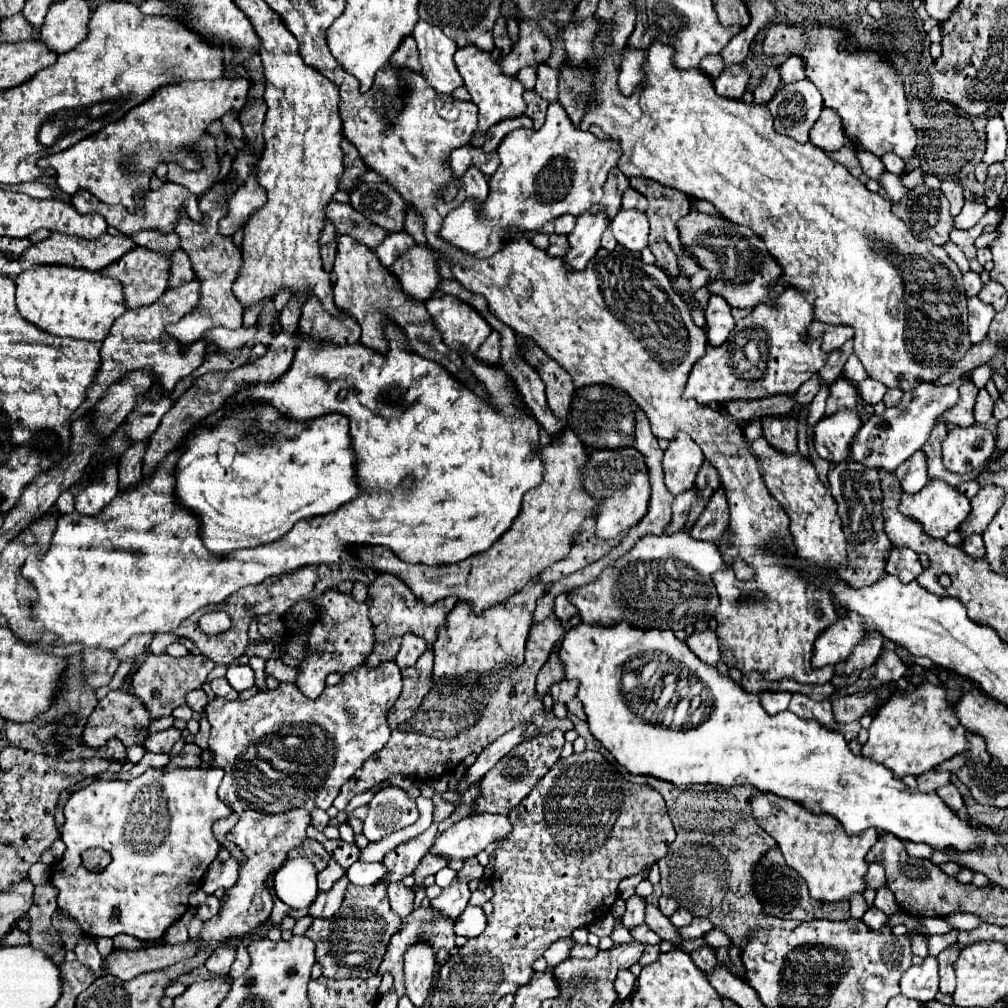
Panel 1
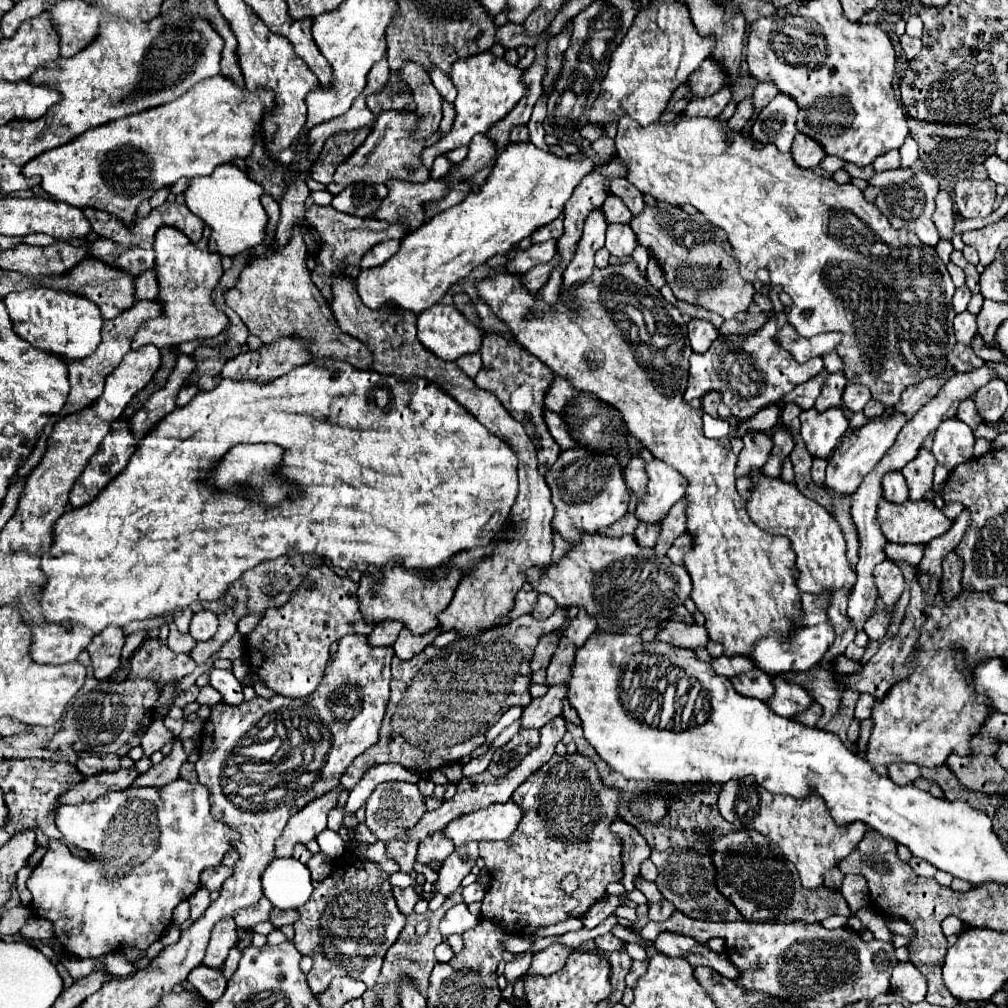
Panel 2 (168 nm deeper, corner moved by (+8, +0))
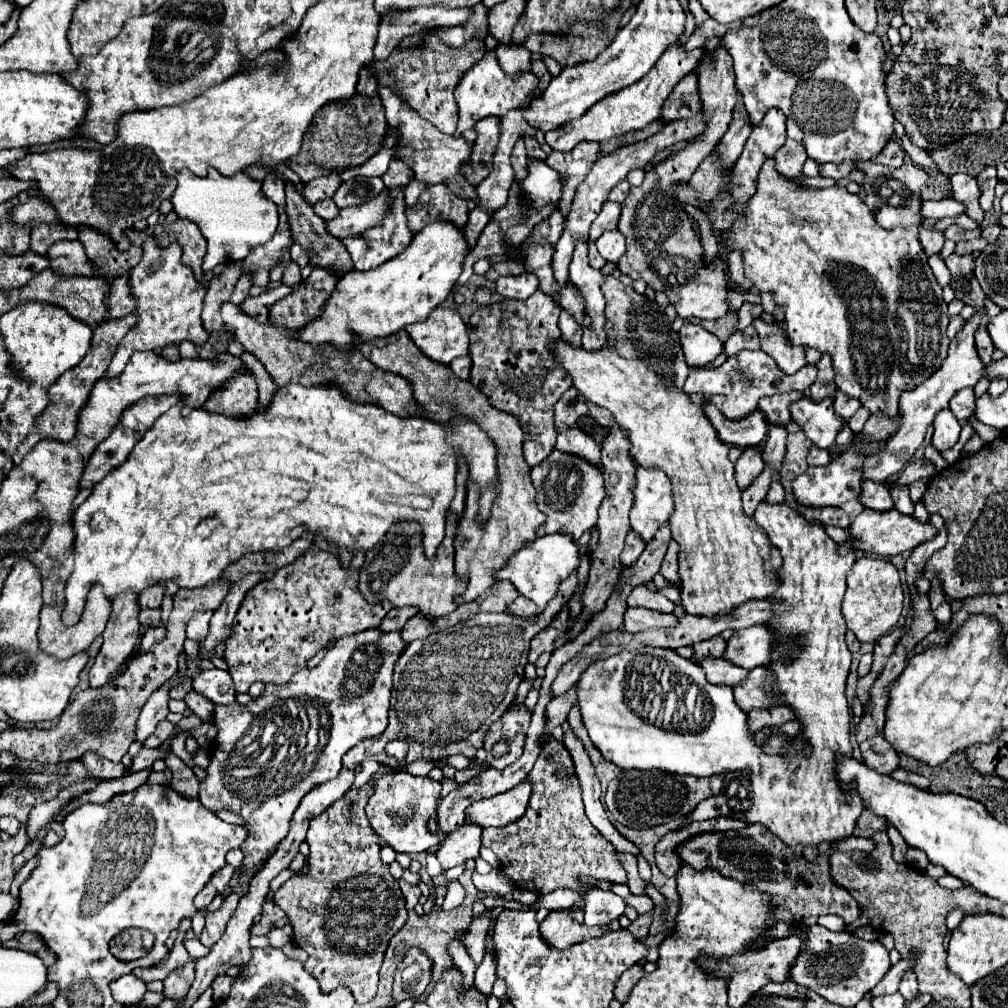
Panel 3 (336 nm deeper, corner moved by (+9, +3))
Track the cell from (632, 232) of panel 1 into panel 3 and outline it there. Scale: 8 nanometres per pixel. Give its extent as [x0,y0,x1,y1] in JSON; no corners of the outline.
[595,229,625,261]

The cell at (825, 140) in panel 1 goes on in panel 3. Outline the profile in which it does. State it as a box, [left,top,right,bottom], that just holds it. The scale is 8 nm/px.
[773,139,807,179]

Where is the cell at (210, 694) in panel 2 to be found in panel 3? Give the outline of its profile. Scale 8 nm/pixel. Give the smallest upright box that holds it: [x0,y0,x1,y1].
[185,691,215,721]

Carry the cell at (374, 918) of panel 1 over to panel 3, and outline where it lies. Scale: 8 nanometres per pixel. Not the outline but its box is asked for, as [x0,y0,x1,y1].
[273,787,407,1003]

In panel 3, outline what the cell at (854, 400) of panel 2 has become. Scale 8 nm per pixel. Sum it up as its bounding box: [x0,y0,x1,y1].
[833,391,861,421]

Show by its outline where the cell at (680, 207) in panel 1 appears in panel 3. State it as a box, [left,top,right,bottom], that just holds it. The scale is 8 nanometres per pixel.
[609,181,629,203]

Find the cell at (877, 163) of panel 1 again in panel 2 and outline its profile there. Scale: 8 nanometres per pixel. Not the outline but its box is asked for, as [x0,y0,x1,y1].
[820,156,846,174]

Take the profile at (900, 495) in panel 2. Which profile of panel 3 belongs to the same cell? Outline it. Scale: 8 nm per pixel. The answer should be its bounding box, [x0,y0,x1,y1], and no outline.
[861,481,895,511]

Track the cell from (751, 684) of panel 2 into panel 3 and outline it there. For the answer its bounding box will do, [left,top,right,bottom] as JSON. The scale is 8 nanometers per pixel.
[699,659,749,685]

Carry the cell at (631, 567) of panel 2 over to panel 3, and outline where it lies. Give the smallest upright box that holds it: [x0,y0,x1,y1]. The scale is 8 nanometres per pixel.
[499,533,591,609]

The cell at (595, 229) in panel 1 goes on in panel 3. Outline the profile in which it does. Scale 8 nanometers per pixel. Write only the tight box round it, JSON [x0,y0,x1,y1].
[497,273,539,299]

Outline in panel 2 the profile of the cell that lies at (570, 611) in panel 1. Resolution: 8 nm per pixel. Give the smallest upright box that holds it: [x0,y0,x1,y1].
[530,594,556,620]

